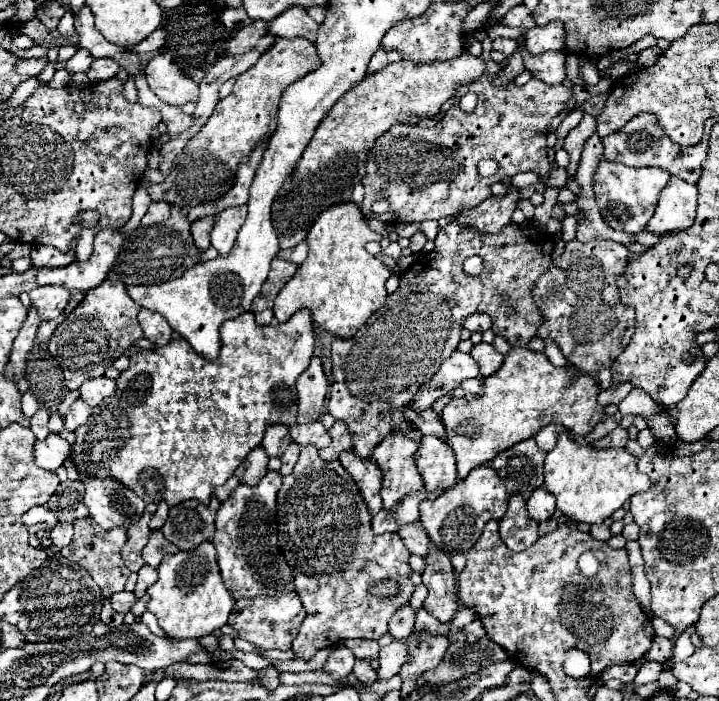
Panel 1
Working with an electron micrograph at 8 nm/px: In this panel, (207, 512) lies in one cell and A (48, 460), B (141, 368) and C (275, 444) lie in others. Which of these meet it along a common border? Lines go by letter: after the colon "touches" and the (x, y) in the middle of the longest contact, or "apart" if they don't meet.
A: apart
B: touches (193, 498)
C: apart

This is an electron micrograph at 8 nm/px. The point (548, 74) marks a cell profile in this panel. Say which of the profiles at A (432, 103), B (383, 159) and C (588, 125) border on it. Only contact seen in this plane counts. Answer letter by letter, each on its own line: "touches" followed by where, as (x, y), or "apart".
A: apart
B: touches (546, 82)
C: apart

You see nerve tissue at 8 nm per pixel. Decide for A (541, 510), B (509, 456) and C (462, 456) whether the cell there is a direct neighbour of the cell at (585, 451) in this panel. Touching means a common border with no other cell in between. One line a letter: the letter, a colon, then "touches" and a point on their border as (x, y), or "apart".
A: touches (553, 495)
B: touches (543, 469)
C: touches (573, 436)

